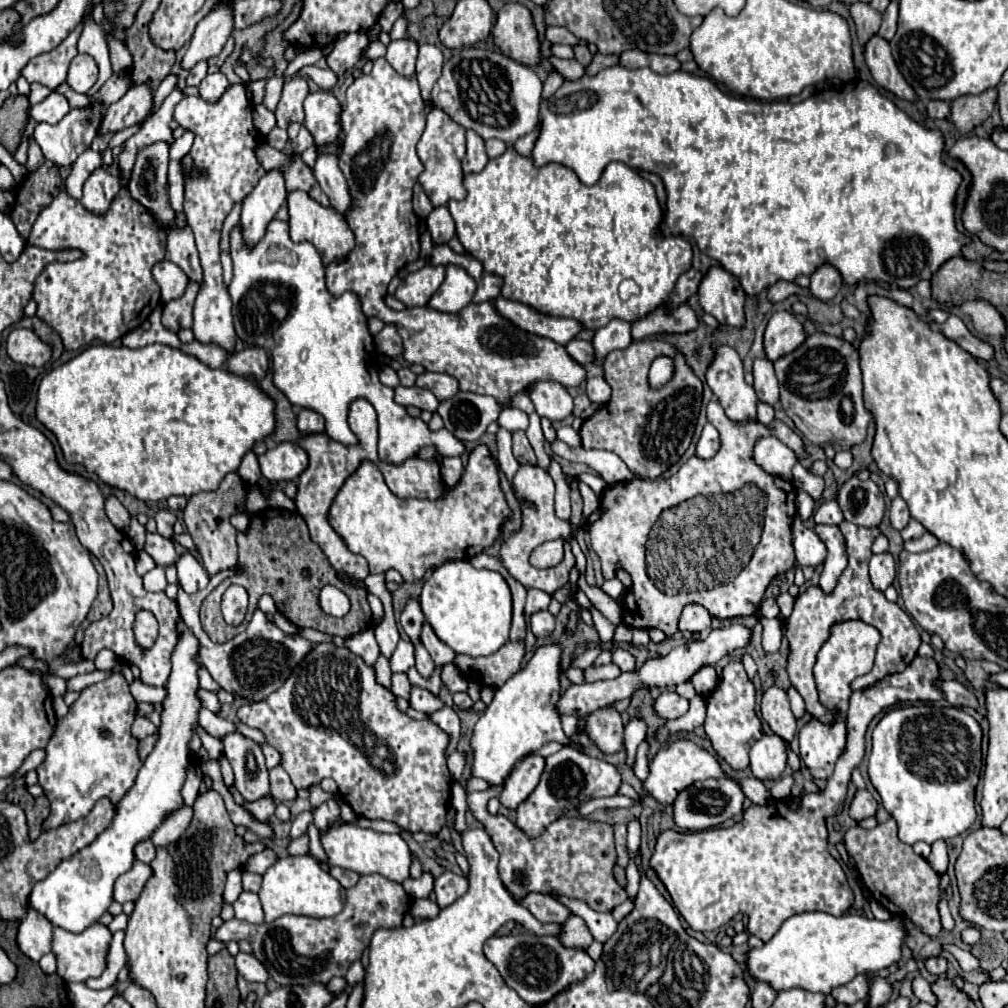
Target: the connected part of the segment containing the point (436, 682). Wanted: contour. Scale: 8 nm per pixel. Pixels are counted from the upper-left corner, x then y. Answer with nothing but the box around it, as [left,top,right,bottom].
[415,666,442,696]

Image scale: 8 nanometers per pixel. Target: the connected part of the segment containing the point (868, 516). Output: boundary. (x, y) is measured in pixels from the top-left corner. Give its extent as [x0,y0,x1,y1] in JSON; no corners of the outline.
[837,476,885,528]

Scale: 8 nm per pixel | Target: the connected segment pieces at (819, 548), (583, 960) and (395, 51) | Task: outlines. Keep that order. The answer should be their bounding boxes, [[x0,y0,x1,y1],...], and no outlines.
[[793,516,827,566],[485,934,595,1006],[385,40,417,78]]

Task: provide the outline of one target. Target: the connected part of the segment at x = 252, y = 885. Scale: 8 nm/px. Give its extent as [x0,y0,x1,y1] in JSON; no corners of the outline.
[243,872,261,892]

